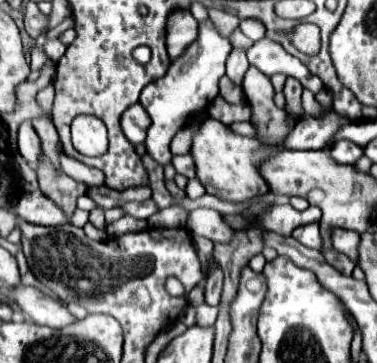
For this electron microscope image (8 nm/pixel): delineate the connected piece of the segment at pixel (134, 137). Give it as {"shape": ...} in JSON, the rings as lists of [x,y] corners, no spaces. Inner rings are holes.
{"shape":[[[136,103],[128,111],[124,111],[122,129],[124,129],[124,135],[128,137],[128,141],[132,141],[134,145],[144,143],[148,127],[150,127],[150,115],[144,111],[144,107],[140,103]]]}

